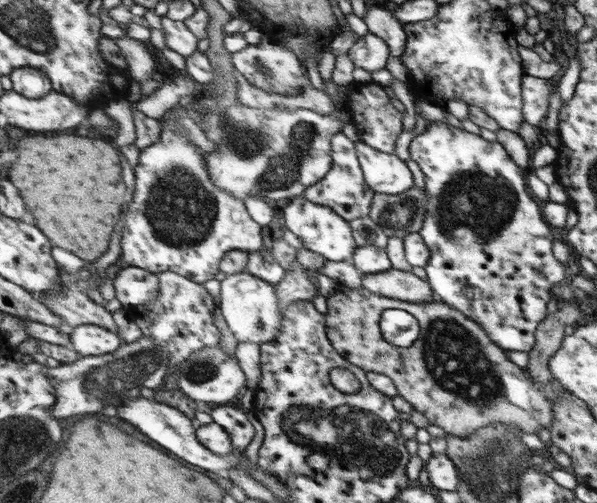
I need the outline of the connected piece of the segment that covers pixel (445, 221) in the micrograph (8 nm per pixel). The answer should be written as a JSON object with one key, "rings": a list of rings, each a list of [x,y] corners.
{"rings":[[[444,122],[432,123],[429,127],[415,131],[414,138],[410,145],[411,158],[414,160],[420,170],[425,175],[426,195],[428,195],[428,206],[425,212],[425,221],[419,233],[424,237],[426,244],[431,250],[429,263],[424,267],[427,274],[427,280],[431,284],[432,290],[440,300],[452,305],[452,308],[458,309],[466,316],[469,316],[476,324],[479,324],[484,333],[495,342],[504,351],[528,352],[534,344],[534,331],[538,322],[546,316],[546,302],[550,300],[550,288],[558,284],[564,278],[564,266],[552,256],[550,244],[552,244],[552,234],[548,226],[544,224],[536,202],[526,194],[524,190],[524,178],[522,170],[506,154],[506,151],[498,142],[487,142],[472,132],[454,128]]]}

